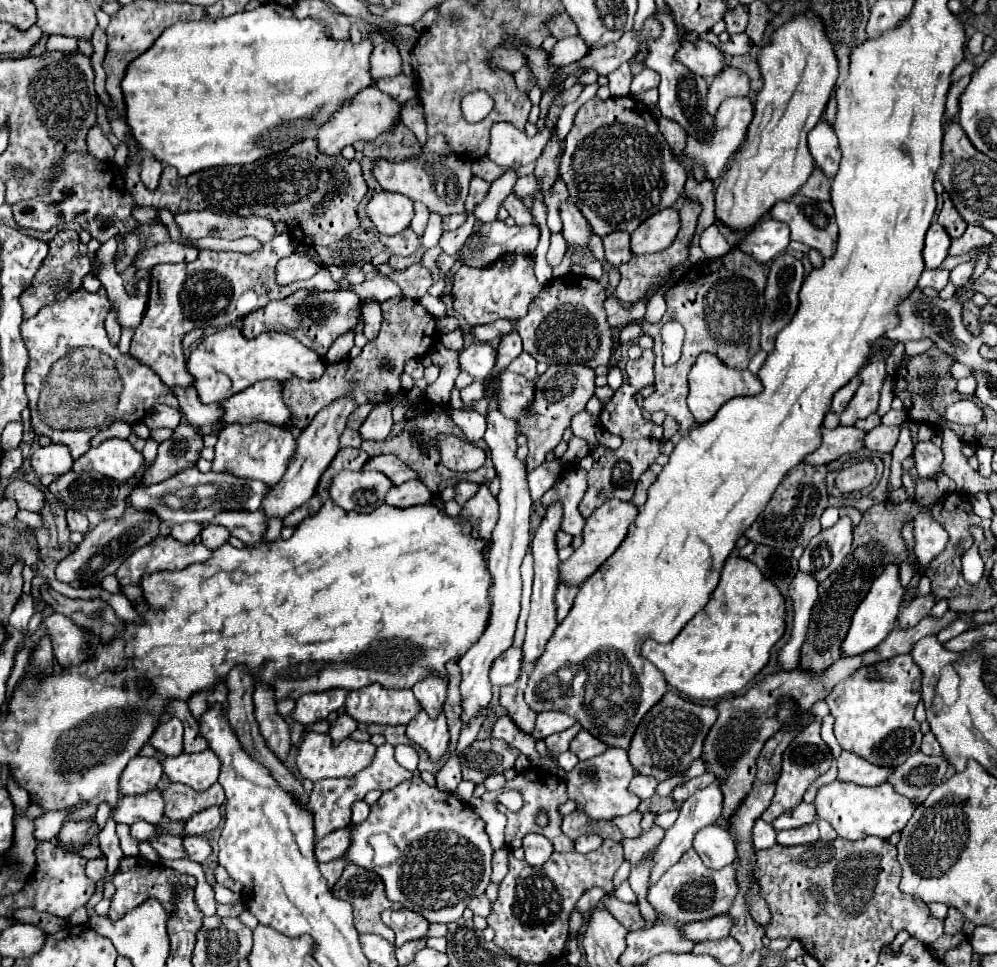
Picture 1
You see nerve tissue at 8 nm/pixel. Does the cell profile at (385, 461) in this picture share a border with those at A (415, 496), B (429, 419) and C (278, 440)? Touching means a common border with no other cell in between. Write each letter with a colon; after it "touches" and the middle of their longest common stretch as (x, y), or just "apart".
A: touches (405, 481)
B: touches (400, 460)
C: apart

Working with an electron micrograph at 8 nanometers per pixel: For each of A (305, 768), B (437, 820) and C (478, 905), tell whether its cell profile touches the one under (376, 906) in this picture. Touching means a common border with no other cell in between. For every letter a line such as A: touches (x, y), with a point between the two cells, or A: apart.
A: apart
B: touches (385, 894)
C: apart

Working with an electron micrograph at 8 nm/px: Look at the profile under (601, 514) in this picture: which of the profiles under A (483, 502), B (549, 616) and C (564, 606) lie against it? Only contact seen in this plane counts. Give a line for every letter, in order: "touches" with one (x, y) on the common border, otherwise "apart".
A: apart
B: touches (557, 572)
C: touches (568, 585)

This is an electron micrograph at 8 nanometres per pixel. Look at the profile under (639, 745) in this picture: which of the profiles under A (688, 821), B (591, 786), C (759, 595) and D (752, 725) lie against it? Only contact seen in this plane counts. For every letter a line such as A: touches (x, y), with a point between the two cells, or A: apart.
A: apart
B: touches (631, 763)
C: touches (682, 694)
D: touches (709, 729)

